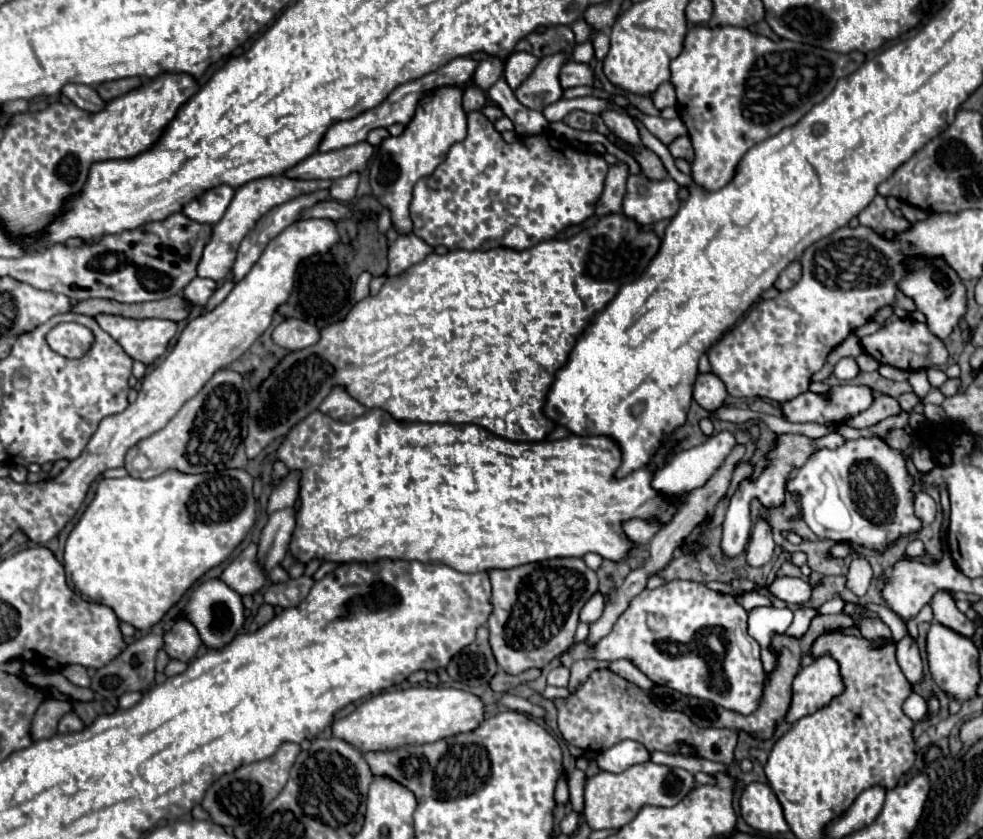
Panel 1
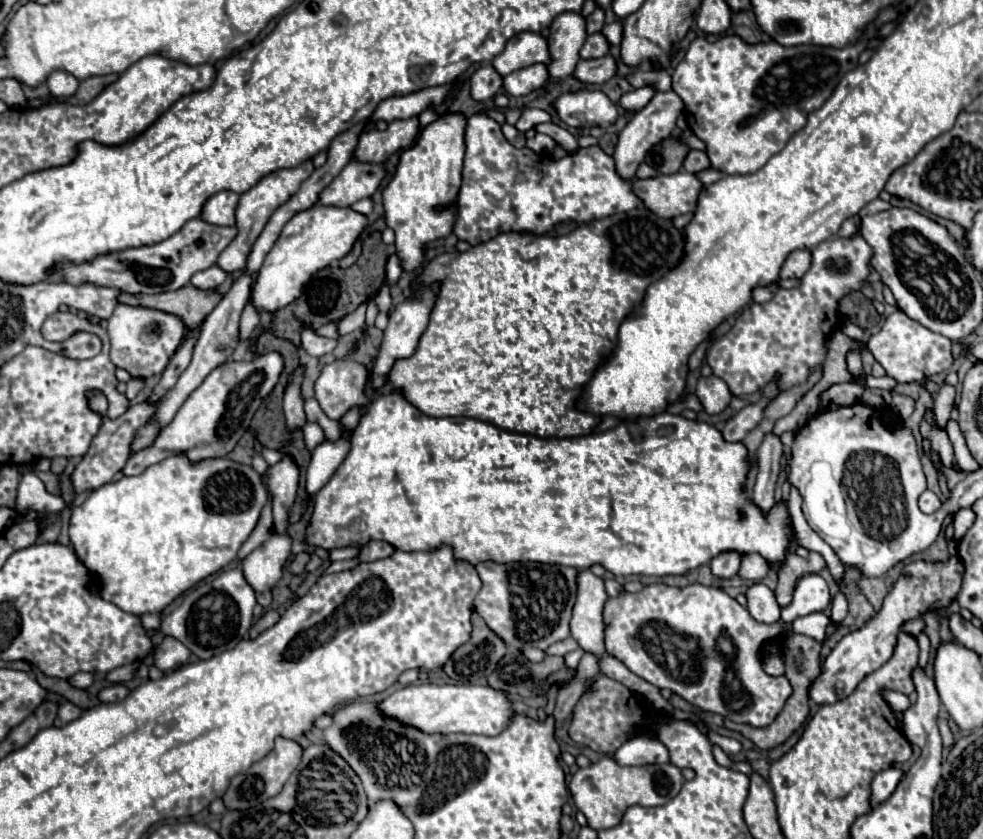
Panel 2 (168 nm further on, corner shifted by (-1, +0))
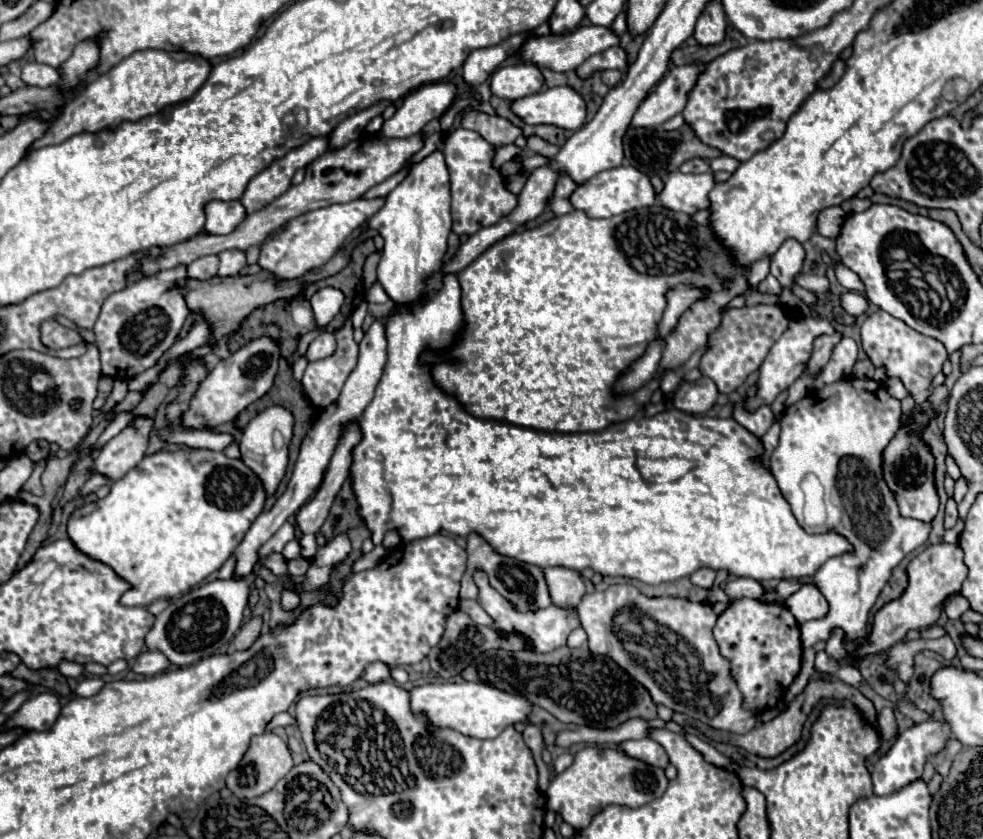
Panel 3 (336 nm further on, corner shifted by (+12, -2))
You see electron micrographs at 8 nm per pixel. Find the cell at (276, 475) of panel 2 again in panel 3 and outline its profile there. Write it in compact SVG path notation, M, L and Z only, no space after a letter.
M281 406L263 410L243 430L243 436L239 442L241 460L259 476L267 496L273 496L277 492L277 488L285 476L291 436L293 436L293 416L289 416L289 412L285 412L285 408L281 408Z

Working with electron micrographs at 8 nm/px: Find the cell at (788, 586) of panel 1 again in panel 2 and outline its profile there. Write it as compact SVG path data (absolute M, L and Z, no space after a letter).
M808 574L796 584L794 600L788 608L782 610L782 620L790 624L800 616L824 612L830 606L830 600L832 596L826 580L820 574Z

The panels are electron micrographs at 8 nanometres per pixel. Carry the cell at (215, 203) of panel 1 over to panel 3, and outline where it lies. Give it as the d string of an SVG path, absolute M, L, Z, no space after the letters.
M211 200L203 208L205 212L205 230L213 234L229 234L241 220L245 218L245 208L233 200L233 202L223 202L223 200Z

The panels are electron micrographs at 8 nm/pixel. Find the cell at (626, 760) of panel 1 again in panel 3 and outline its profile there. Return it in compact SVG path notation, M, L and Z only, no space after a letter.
M641 738L641 740L627 740L619 744L619 750L631 758L637 758L645 764L665 768L669 764L669 758L665 750L651 738Z

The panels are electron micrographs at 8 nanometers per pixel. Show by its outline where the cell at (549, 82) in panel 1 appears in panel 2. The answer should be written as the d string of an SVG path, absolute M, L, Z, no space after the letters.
M560 14L550 26L550 54L552 62L548 64L550 80L568 78L580 56L580 48L586 40L586 18L582 14Z

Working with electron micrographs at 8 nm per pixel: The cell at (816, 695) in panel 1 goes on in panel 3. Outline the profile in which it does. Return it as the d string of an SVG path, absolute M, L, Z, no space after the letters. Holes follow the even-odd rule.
M937 544L925 548L919 556L915 556L907 566L907 588L897 600L891 600L889 604L881 606L871 624L871 634L865 638L865 644L859 644L851 654L847 654L841 664L857 664L857 658L877 656L885 650L889 650L895 642L903 640L907 630L915 628L929 628L939 620L941 608L945 600L953 594L959 594L961 584L967 576L967 568L963 564L963 552L957 544ZM857 656L857 658L855 658Z

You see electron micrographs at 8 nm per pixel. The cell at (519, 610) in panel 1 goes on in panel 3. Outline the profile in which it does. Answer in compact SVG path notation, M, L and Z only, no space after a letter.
M471 534L467 538L467 572L461 580L461 598L469 598L469 600L477 600L479 598L479 588L473 582L473 572L485 572L489 576L489 584L507 600L513 604L513 608L517 612L529 612L529 610L543 610L549 608L551 602L551 594L547 588L547 580L545 580L545 572L539 566L533 564L525 564L501 554L495 554L489 544L485 544L485 540L481 540L481 536Z

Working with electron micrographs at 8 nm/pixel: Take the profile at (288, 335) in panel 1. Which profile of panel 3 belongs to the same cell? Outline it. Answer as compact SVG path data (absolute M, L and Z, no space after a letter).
M321 332L321 334L309 344L305 358L307 358L309 362L313 362L313 360L321 360L321 358L325 358L325 356L331 356L333 352L335 352L335 338L333 338L333 334L331 334L331 332Z

